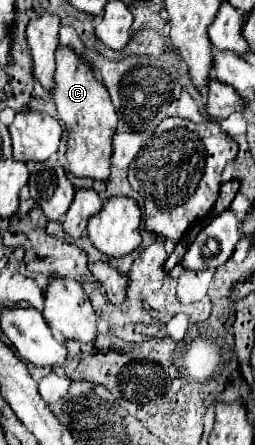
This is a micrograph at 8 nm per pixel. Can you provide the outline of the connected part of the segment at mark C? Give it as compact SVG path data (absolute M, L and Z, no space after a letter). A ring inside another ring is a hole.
M62 45L56 51L54 81L56 81L56 87L52 91L52 99L56 101L60 121L68 129L68 143L66 143L68 171L74 177L108 181L110 179L112 137L116 133L118 117L114 113L106 87L94 77L94 73L82 63L82 59L74 51Z

